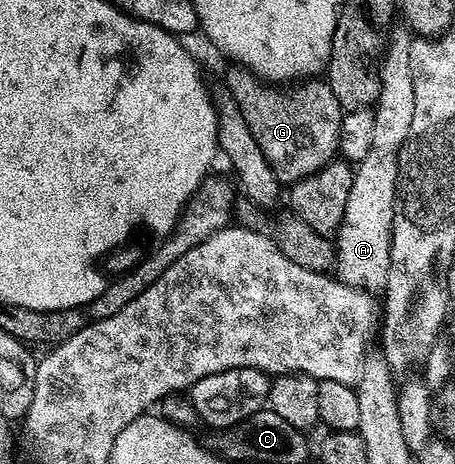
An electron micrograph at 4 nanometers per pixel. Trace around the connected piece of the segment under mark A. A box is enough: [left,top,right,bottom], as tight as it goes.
[334,27,413,294]

